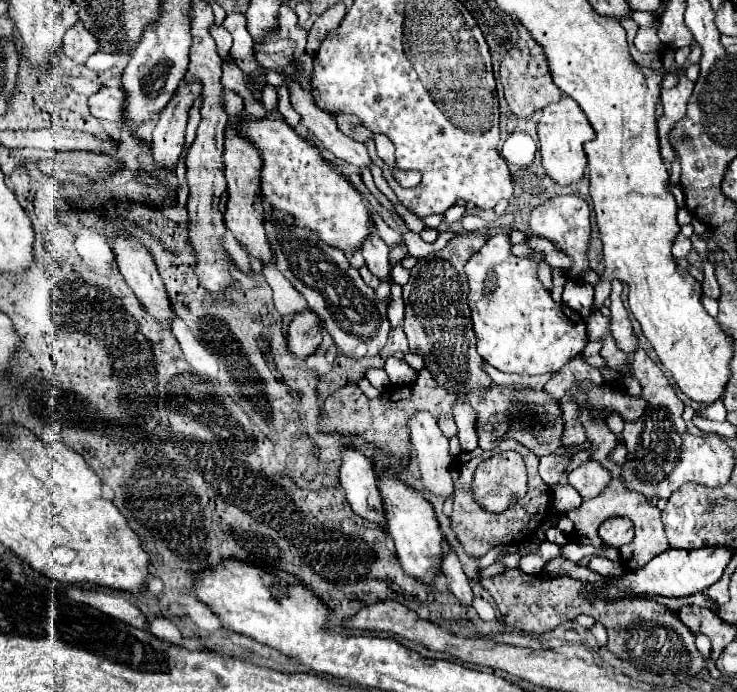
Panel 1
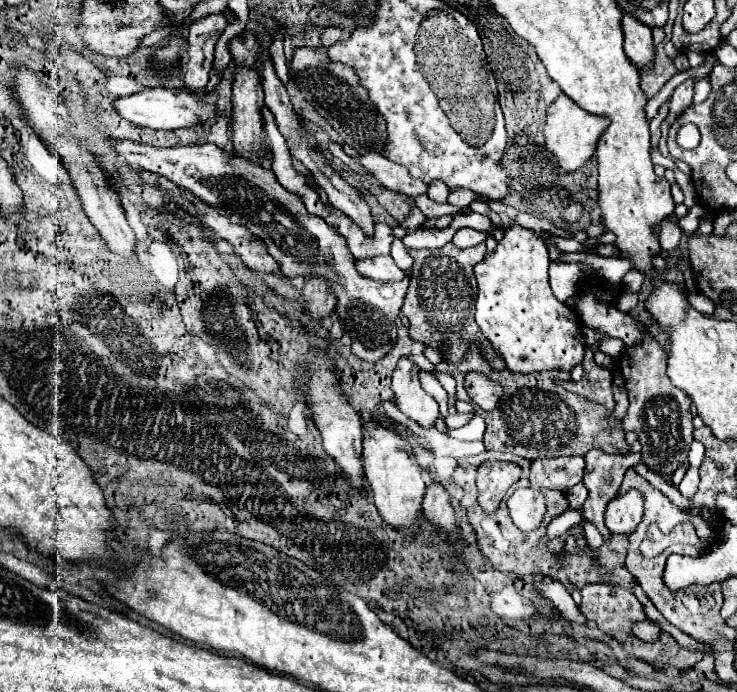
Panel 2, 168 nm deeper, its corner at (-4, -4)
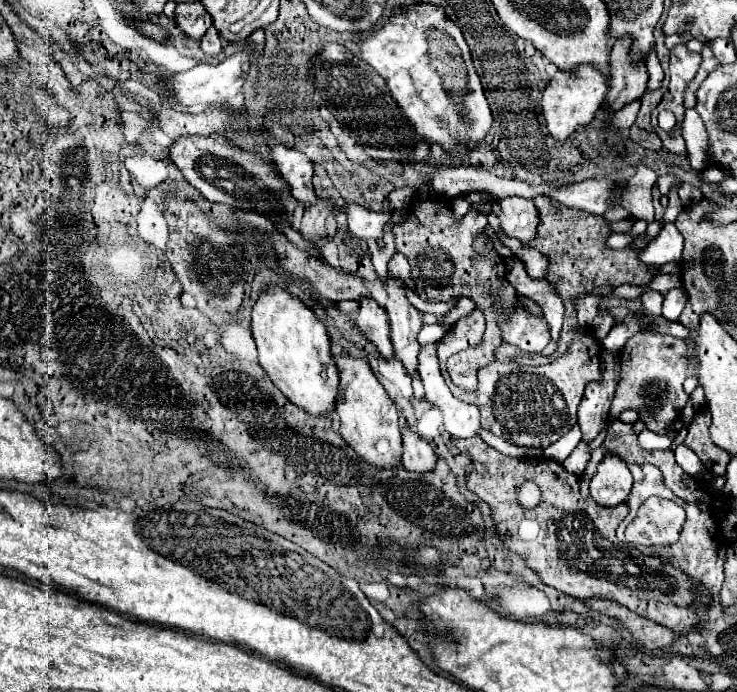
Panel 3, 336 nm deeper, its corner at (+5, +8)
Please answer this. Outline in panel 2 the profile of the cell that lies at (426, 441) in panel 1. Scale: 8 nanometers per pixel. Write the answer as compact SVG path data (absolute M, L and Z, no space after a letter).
M402 358L392 374L392 392L398 408L426 430L434 428L440 414L436 400L420 388L418 370L420 368L412 364L410 358Z

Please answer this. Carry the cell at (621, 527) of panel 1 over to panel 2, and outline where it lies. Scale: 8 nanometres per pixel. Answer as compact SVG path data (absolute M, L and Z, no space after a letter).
M630 490L610 500L606 506L604 520L606 520L606 528L612 534L630 536L642 520L642 494L636 490Z

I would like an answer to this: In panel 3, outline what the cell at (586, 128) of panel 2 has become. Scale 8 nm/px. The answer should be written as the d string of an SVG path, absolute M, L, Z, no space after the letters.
M579 64L575 72L557 70L557 74L549 80L547 88L543 90L543 100L541 100L547 128L555 140L569 138L579 126L585 126L595 118L605 94L609 92L607 80L609 78L603 72L591 68L589 64Z

